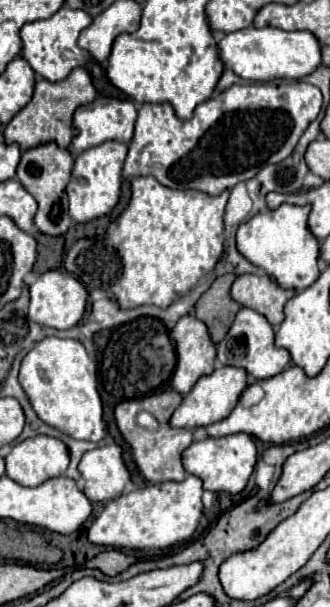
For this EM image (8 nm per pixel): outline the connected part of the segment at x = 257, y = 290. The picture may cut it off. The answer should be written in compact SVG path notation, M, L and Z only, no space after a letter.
M243 274L231 286L231 296L237 304L257 310L273 326L283 322L283 306L293 294L293 290L281 288L269 274Z

